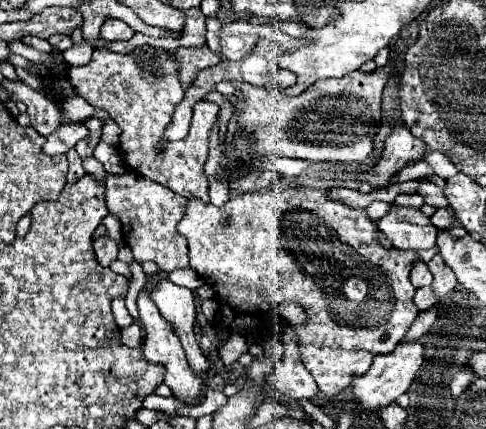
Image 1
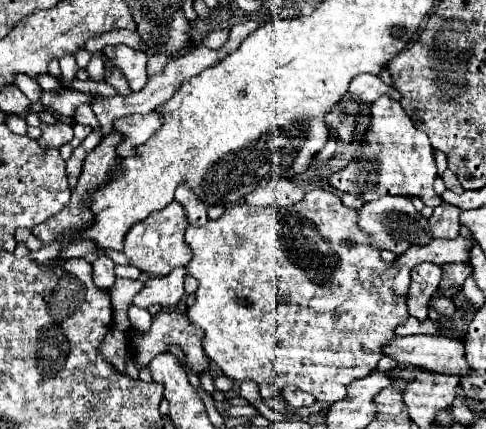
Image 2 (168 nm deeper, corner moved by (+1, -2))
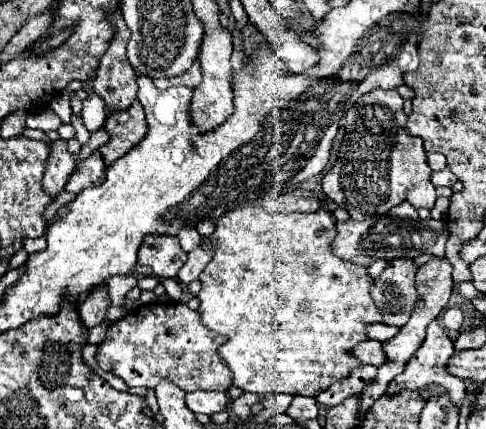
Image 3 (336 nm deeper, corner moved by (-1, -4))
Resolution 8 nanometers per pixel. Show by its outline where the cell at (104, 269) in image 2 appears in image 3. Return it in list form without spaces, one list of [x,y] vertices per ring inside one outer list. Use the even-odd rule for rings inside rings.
[[[96,288],[92,290],[84,300],[82,304],[78,306],[78,316],[82,320],[82,324],[86,328],[94,328],[98,326],[100,322],[104,322],[104,316],[106,316],[106,310],[108,310],[108,294],[106,294],[106,288]]]

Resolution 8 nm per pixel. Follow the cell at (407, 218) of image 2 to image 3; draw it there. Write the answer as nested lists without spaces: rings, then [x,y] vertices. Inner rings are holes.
[[[404,202],[384,216],[368,216],[362,222],[346,220],[338,224],[332,252],[336,252],[336,256],[352,264],[370,266],[374,260],[392,260],[396,256],[418,258],[422,254],[430,254],[444,258],[446,240],[448,240],[448,226],[442,220],[420,220],[418,212],[408,202]]]

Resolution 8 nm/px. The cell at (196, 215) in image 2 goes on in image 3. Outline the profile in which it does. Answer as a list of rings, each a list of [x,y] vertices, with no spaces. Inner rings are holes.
[[[182,228],[180,234],[178,234],[178,240],[180,240],[182,250],[184,250],[184,252],[190,252],[190,250],[194,250],[196,246],[200,246],[202,236],[196,232],[196,228]]]

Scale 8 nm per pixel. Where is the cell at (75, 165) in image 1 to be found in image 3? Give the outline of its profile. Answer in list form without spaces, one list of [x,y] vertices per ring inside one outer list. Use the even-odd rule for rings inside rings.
[[[94,152],[90,158],[86,158],[80,168],[68,178],[66,190],[72,194],[80,194],[82,190],[102,184],[104,182],[104,172],[106,172],[106,164],[100,156],[100,152]]]

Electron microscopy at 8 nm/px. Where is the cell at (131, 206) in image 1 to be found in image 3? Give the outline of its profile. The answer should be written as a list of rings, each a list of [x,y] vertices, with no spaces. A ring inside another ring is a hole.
[[[148,236],[138,252],[138,264],[150,266],[158,278],[176,278],[186,258],[174,236]]]

